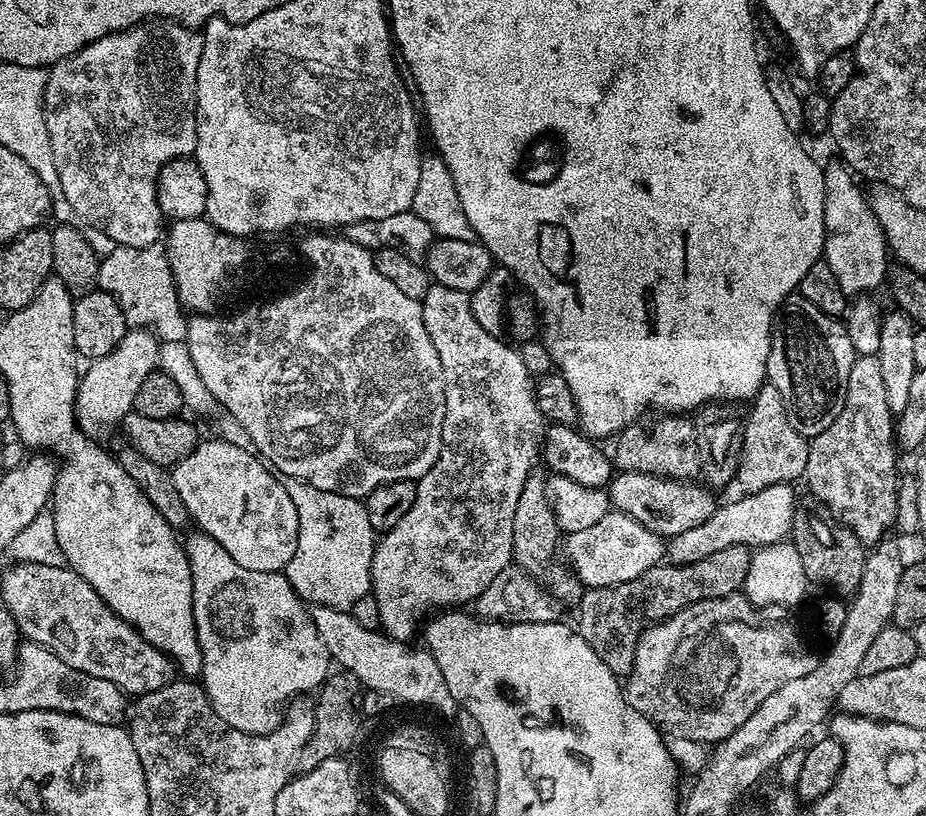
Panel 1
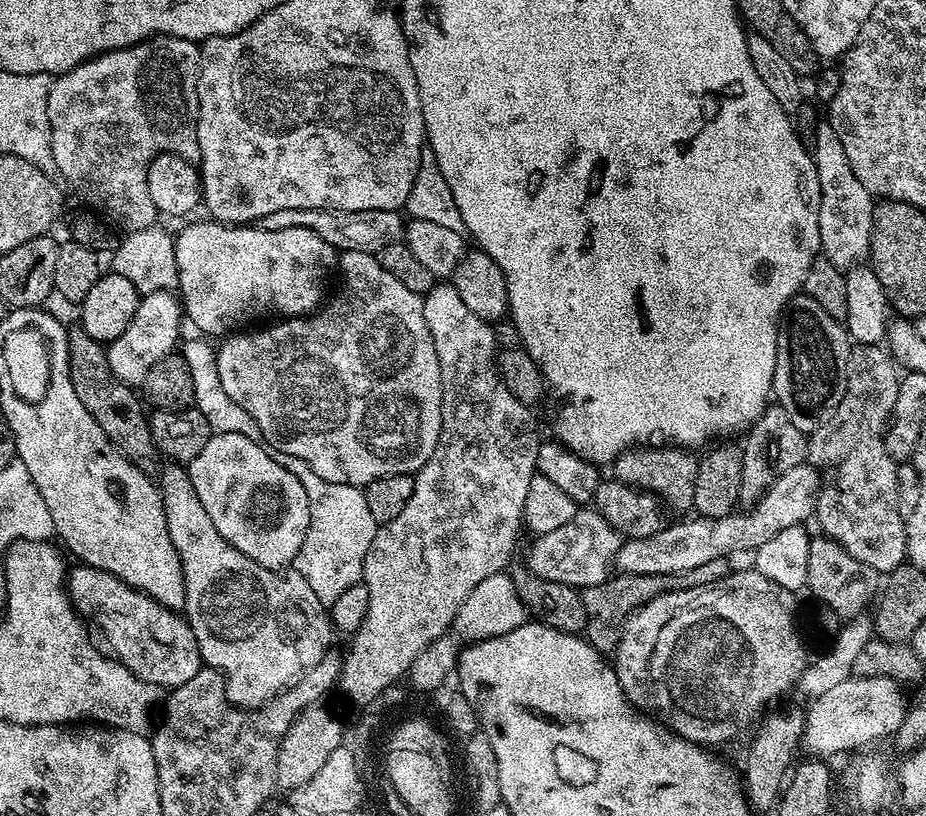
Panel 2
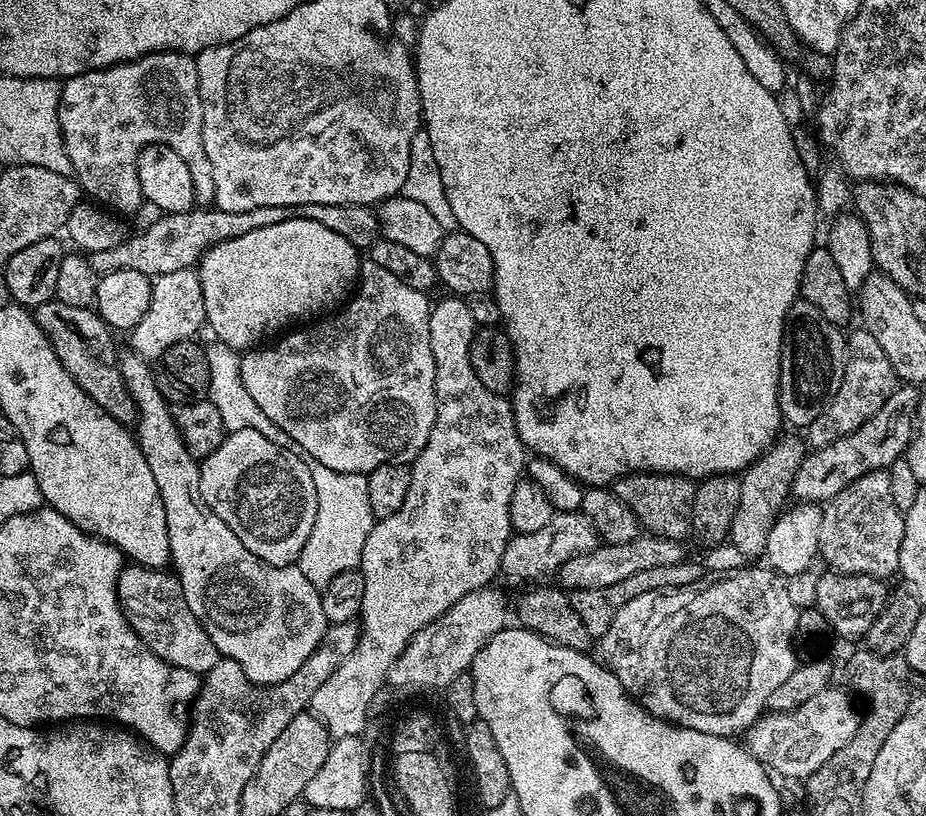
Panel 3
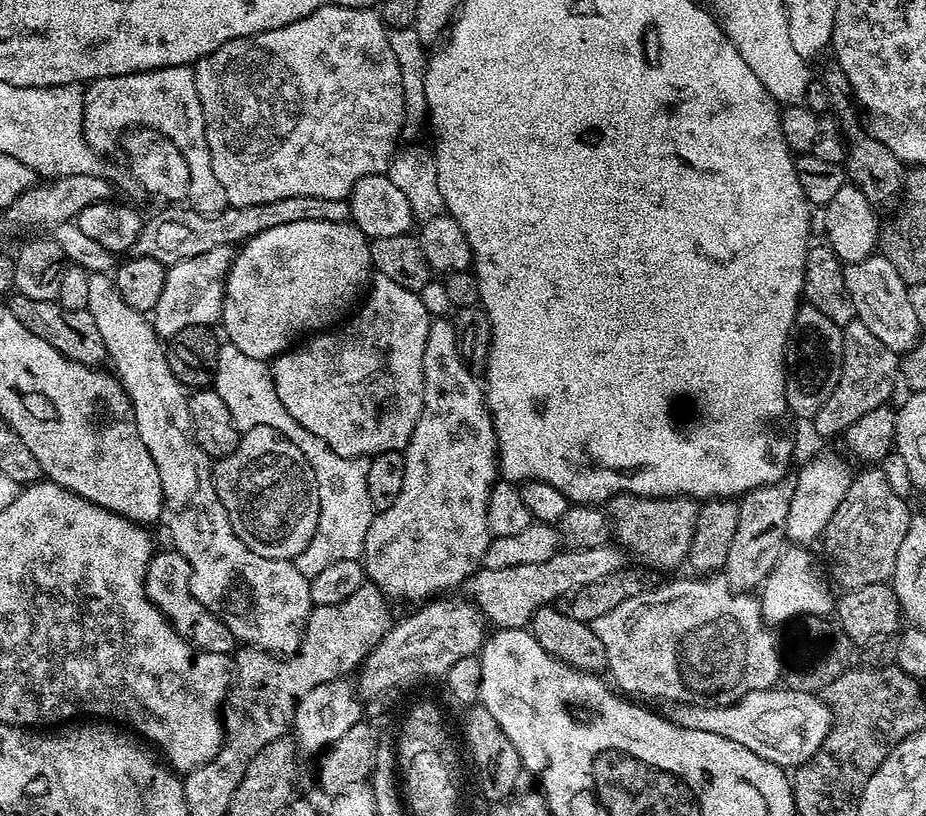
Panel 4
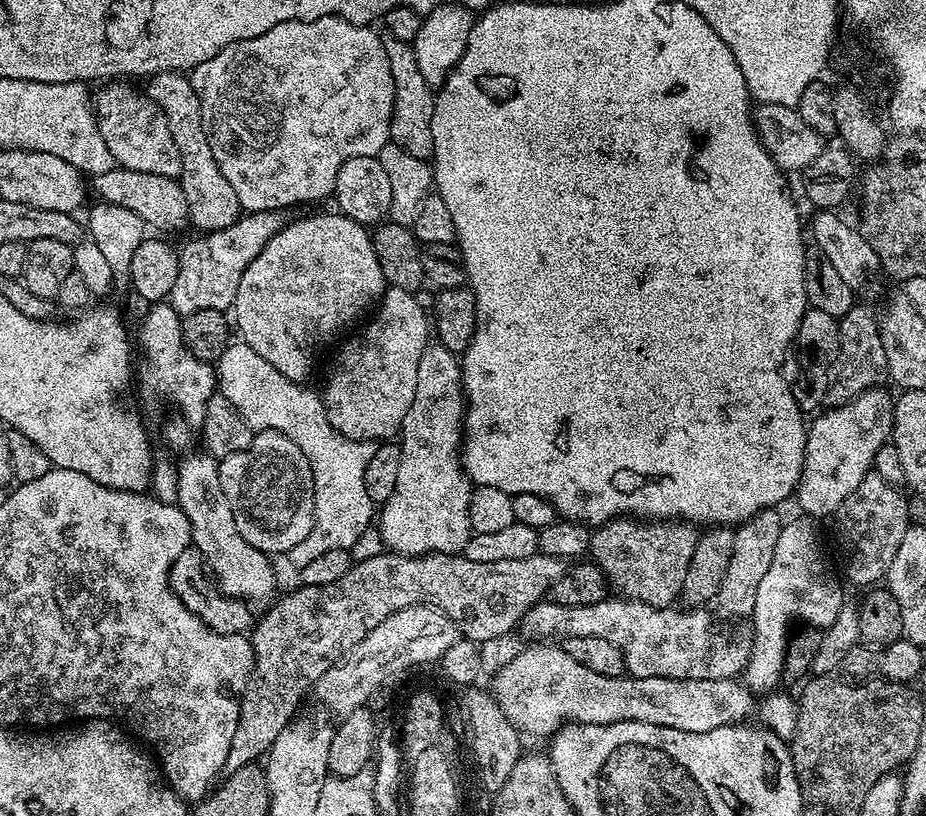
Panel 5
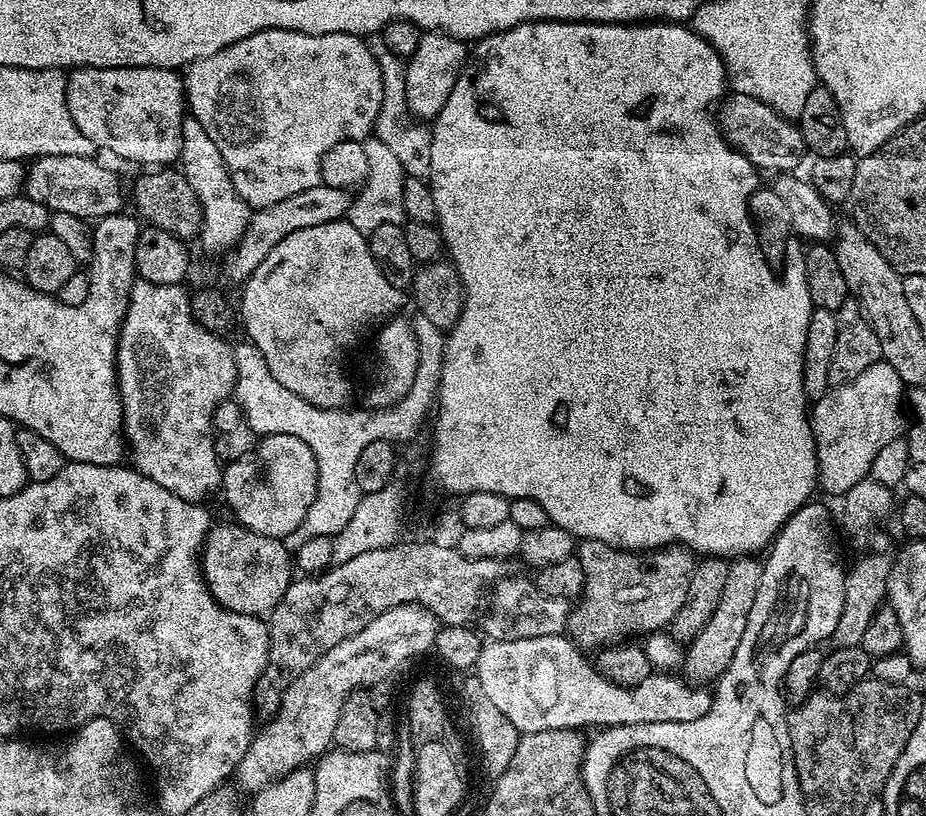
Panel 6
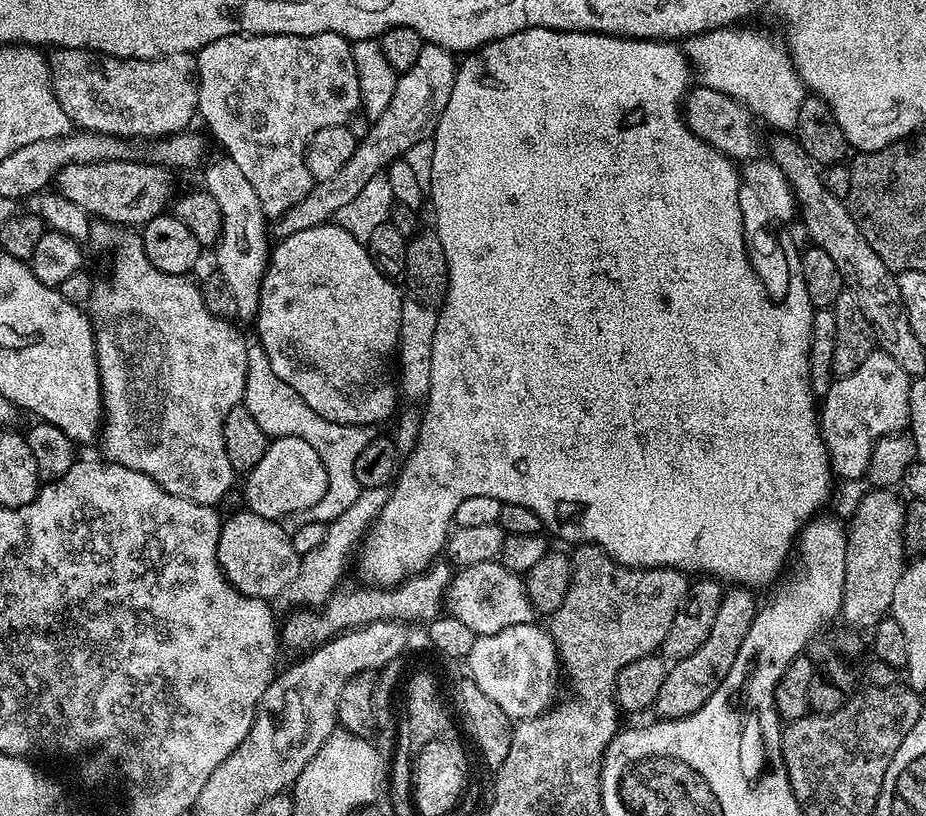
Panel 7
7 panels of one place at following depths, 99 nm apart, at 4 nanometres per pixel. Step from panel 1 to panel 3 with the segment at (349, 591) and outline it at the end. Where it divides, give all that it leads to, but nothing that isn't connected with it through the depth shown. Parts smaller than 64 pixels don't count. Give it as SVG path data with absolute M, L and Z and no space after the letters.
M308 460L308 469L318 494L318 514L314 518L314 530L310 530L310 538L306 538L306 546L300 551L298 567L311 584L323 590L338 574L359 569L362 546L366 546L374 517L370 510L370 493L366 491L367 475L342 474L322 466L317 460Z

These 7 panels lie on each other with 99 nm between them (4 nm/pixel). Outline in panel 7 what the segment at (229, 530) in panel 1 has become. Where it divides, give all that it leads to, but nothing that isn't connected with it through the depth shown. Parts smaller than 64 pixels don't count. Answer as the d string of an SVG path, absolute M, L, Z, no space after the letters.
M277 436L269 443L266 454L243 477L244 500L247 511L277 522L283 521L283 516L292 516L295 512L307 513L318 502L322 502L322 494L326 494L328 471L307 442L302 438Z

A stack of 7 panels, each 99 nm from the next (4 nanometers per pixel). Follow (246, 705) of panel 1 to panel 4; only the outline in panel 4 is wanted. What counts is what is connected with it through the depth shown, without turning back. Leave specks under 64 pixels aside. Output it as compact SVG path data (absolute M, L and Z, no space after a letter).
M107 272L91 273L90 302L87 310L94 316L95 325L98 326L102 342L105 343L107 359L112 362L111 371L130 398L138 435L142 437L146 450L150 450L154 466L158 466L158 478L162 478L164 495L162 520L163 523L168 523L171 547L181 552L190 566L190 590L194 598L198 598L198 602L206 606L206 610L210 610L227 626L233 641L250 648L260 648L281 658L291 656L300 646L302 625L314 607L310 596L309 577L298 574L293 561L271 560L262 558L262 554L254 554L254 550L247 548L238 538L238 534L234 534L230 518L226 514L226 506L222 506L212 481L213 461L194 438L188 405L189 393L180 380L174 378L165 341L156 335L151 319L146 318L145 313L122 302L122 294L118 294L115 279Z

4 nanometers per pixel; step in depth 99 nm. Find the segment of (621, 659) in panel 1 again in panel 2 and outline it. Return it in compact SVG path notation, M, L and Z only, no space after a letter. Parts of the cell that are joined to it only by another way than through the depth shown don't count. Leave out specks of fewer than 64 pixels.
M714 558L714 562L706 562L698 566L698 570L690 570L683 576L655 576L654 574L613 575L598 586L590 586L580 592L582 606L586 606L586 626L583 635L589 644L601 654L615 653L618 642L622 638L624 623L632 613L642 605L658 598L664 592L675 592L677 588L697 588L718 582L730 575L729 561L725 558Z

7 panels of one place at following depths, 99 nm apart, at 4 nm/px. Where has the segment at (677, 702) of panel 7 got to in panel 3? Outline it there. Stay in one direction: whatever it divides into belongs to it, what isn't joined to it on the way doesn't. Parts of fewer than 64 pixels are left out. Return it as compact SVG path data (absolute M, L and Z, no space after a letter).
M777 435L772 445L762 453L740 476L738 510L730 533L733 544L744 556L764 556L766 542L774 522L780 517L784 502L792 496L792 483L798 466L802 466L806 455L806 444L796 436Z

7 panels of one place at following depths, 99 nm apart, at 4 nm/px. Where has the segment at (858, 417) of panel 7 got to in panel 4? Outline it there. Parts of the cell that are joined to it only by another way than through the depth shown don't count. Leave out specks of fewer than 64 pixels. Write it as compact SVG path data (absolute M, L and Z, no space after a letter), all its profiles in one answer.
M824 452L801 466L796 476L794 498L790 501L790 514L786 514L786 537L793 545L808 546L811 540L819 541L823 537L830 518L834 518L834 510L838 510L842 498L846 498L846 490L852 485L853 465L848 464L843 464L834 453Z

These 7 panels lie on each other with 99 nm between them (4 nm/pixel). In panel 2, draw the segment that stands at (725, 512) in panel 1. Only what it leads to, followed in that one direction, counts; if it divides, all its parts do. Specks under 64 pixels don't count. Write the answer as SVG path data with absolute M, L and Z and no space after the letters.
M805 462L794 466L794 470L786 470L776 477L776 481L747 510L733 510L729 516L722 518L680 518L677 524L665 523L664 527L646 538L625 539L616 555L615 571L625 576L683 576L690 570L698 570L698 566L706 562L714 562L714 558L732 558L735 552L755 553L762 542L770 542L774 534L790 526L804 524L807 516L809 519L816 511L816 498L821 487L821 473L811 464Z

